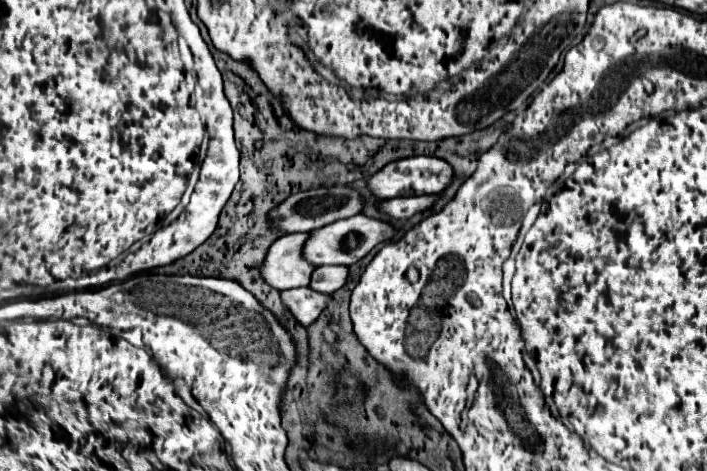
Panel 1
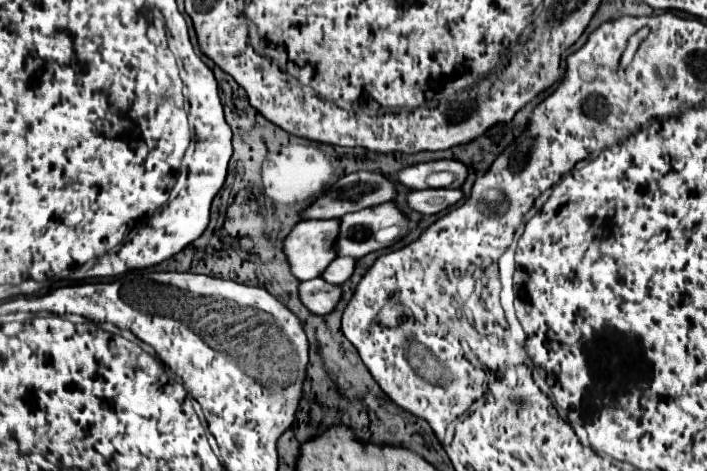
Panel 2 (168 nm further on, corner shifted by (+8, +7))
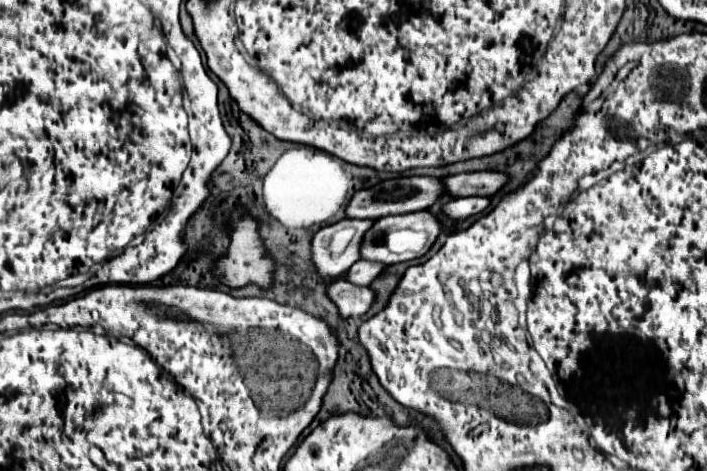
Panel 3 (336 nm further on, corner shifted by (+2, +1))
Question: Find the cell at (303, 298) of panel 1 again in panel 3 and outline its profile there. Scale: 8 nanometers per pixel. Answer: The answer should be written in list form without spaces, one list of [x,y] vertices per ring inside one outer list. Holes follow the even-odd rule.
[[[339,279],[333,285],[329,285],[327,293],[331,301],[335,301],[343,317],[361,317],[371,309],[375,301],[375,291],[371,287],[351,285],[345,279]]]

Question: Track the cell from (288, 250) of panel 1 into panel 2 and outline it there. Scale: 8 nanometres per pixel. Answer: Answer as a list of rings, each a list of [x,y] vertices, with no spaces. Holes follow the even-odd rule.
[[[339,219],[327,221],[299,221],[291,233],[283,241],[283,253],[287,257],[291,275],[299,281],[307,281],[319,277],[321,271],[331,263],[337,255],[333,249],[327,249],[325,243],[329,235],[333,237],[333,229],[337,229]]]

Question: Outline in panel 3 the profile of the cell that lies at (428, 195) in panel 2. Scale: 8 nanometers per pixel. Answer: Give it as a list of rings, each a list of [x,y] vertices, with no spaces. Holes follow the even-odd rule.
[[[463,197],[463,199],[453,199],[447,205],[443,205],[443,211],[453,217],[453,219],[467,219],[471,215],[477,215],[489,207],[487,197]]]

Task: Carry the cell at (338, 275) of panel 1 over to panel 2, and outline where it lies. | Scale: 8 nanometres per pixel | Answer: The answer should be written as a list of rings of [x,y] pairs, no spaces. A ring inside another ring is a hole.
[[[337,257],[321,273],[321,279],[325,279],[327,283],[333,283],[333,285],[341,285],[343,281],[347,281],[351,277],[353,269],[355,269],[353,257]]]

